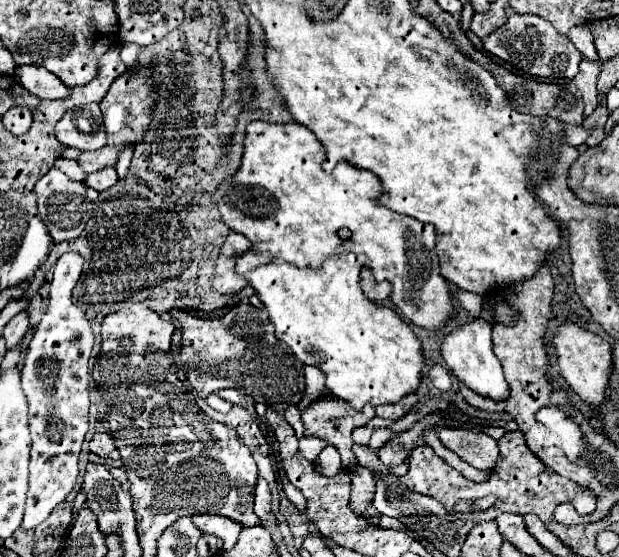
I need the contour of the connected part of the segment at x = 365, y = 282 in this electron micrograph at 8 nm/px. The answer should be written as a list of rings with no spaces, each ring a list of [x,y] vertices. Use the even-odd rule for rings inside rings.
[[[362,272],[360,286],[364,290],[364,296],[376,304],[386,300],[392,292],[392,286],[388,286],[388,282],[376,282],[376,280],[372,280],[372,276],[368,272]]]

